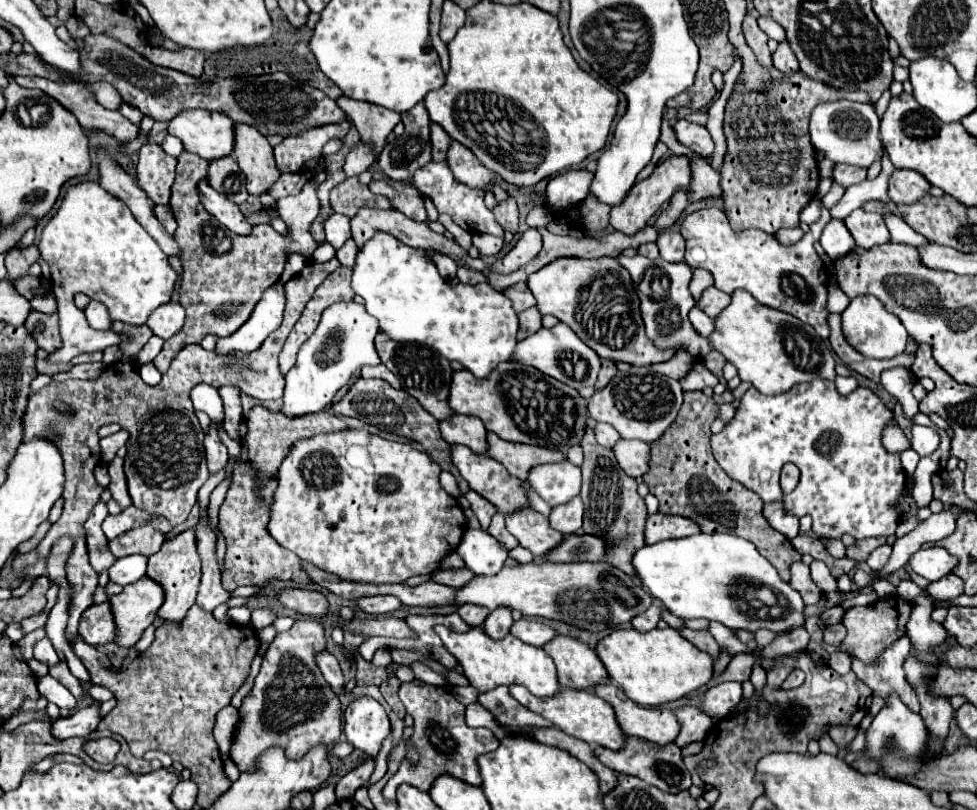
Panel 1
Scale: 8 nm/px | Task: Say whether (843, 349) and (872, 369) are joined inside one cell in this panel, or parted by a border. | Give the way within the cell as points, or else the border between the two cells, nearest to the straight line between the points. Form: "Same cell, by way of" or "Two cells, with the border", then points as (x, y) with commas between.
Same cell, by way of (854, 365)

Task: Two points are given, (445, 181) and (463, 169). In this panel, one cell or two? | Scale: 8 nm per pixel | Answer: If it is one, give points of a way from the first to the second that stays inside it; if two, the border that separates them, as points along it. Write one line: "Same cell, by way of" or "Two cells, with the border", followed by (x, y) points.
Two cells, with the border (447, 160), (452, 173), (460, 183), (464, 183), (464, 185), (468, 185), (472, 189), (485, 190)

